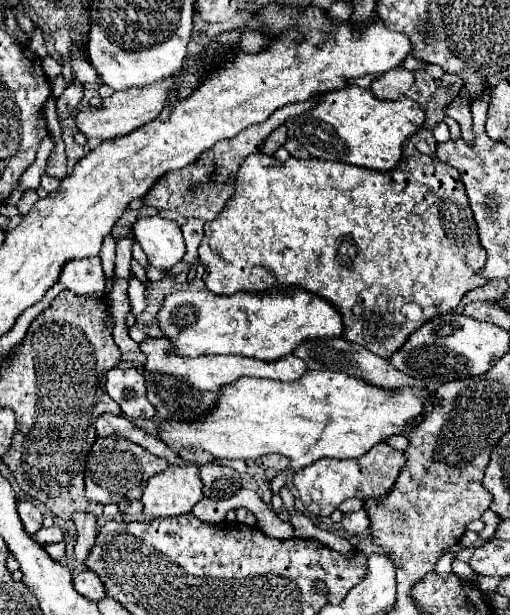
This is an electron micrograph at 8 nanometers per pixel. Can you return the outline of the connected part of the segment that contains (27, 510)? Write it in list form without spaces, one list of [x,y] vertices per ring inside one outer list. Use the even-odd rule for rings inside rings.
[[[20,499],[18,501],[18,515],[20,515],[24,531],[28,531],[28,535],[38,533],[38,529],[42,527],[42,513],[34,503],[30,503],[26,499]]]

